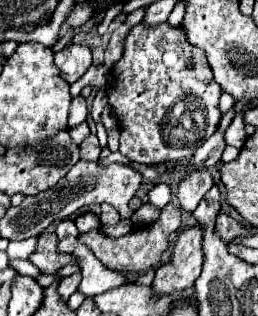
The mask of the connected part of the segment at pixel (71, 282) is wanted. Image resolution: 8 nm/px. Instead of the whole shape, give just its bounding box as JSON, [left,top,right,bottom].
[59,272,81,300]

